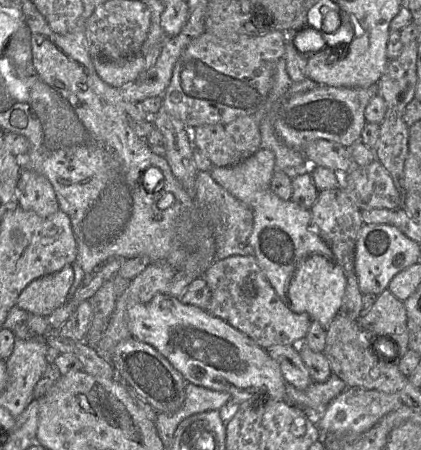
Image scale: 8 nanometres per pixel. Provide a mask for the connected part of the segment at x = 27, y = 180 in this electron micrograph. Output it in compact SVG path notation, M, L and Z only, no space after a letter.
M21 169L18 204L22 209L41 217L47 217L60 209L57 195L48 178L30 169Z

